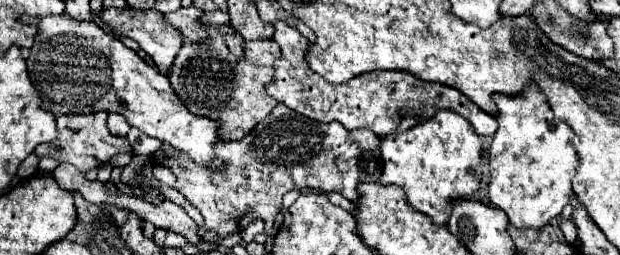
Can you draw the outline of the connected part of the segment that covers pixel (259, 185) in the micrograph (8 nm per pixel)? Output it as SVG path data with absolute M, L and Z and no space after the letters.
M279 103L255 129L243 139L243 141L219 141L215 147L215 155L223 159L225 169L213 171L209 167L197 165L187 157L187 153L171 149L171 153L157 151L151 155L153 163L165 163L177 177L175 189L185 195L185 199L203 215L205 227L217 231L217 235L225 237L229 233L241 233L251 221L263 219L265 221L265 235L267 239L273 235L275 217L281 211L281 199L287 191L301 191L301 189L321 189L321 191L337 191L345 199L355 201L359 197L357 185L361 181L379 181L383 171L383 159L379 153L381 139L367 131L347 131L341 123L317 123L313 119L307 119L283 103Z

